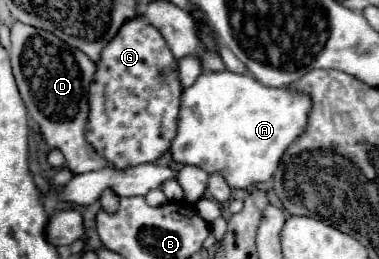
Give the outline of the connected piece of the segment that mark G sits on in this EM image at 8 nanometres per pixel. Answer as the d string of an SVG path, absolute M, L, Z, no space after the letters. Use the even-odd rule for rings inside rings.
M134 16L122 24L118 34L106 44L100 60L96 62L96 72L88 88L90 112L86 124L86 140L92 144L98 156L110 162L110 168L114 170L156 162L170 150L170 144L178 132L180 96L182 84L178 78L178 60L170 52L160 30L146 22L144 16Z

